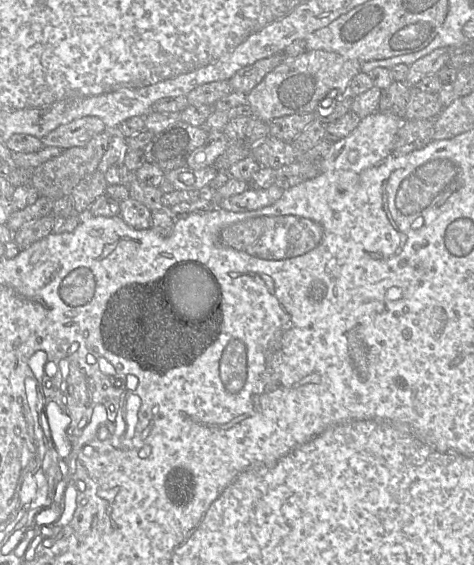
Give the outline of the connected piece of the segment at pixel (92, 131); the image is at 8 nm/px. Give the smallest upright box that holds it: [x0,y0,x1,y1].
[40,116,106,150]

